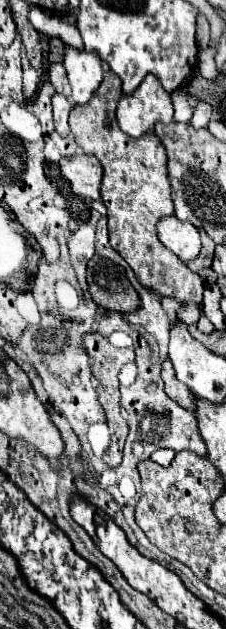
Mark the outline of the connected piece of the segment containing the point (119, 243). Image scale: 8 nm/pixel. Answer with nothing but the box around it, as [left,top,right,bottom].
[70,72,204,325]

